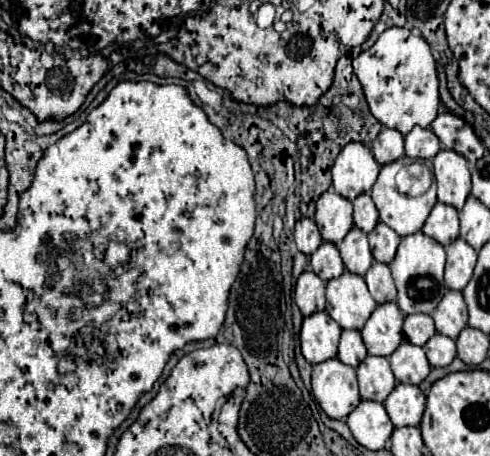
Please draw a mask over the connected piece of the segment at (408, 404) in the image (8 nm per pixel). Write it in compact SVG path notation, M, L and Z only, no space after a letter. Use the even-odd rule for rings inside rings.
M397 384L383 406L395 428L419 426L425 412L425 394L417 386Z

